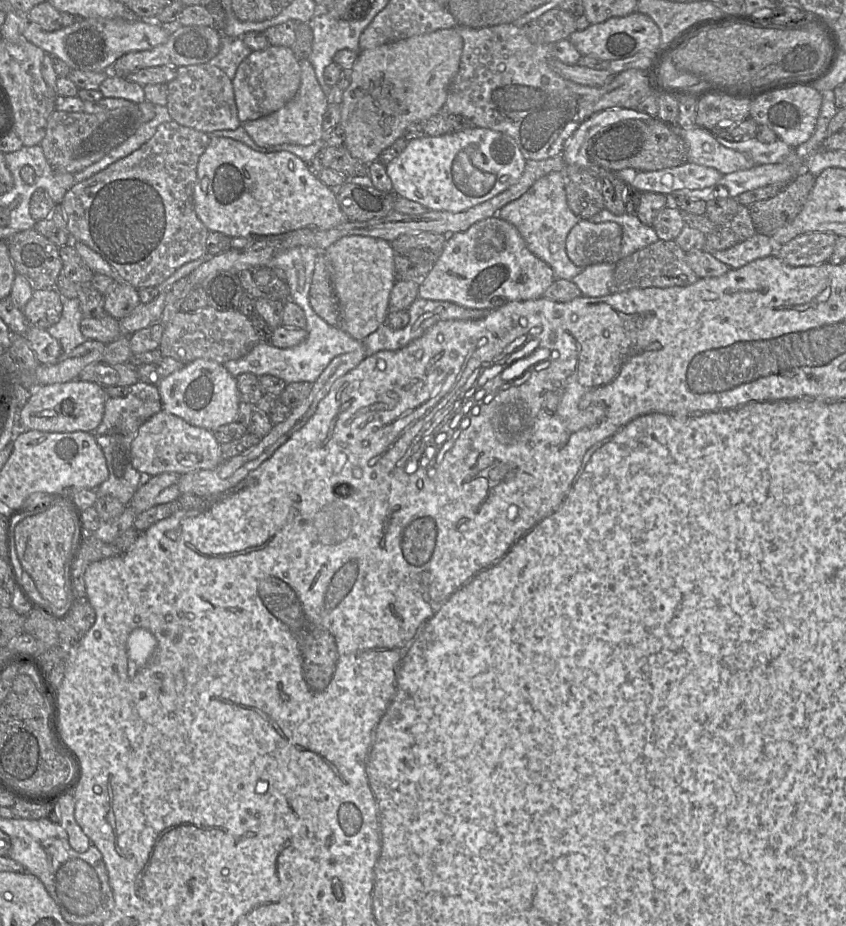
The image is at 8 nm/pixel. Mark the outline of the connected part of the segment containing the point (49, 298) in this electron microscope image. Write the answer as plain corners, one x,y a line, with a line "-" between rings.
55,288
34,290
22,312
30,325
48,329
62,316
62,298

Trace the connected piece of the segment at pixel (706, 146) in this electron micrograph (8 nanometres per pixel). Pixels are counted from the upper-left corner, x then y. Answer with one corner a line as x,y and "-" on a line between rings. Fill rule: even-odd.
695,125
691,128
674,126
667,128
672,129
686,142
688,146
687,162
714,168
722,175
755,166
749,156
723,146
711,131
702,127

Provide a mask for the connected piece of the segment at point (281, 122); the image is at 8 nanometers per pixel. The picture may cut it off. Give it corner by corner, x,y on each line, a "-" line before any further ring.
309,60
299,61
301,81
294,97
280,109
242,124
249,136
259,146
269,147
286,143
307,146
324,139
323,117
329,104
327,96
319,84

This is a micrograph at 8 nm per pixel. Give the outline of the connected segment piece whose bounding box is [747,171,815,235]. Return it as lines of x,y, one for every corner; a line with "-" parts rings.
802,171
775,196
747,206
756,233
771,235
789,224
805,205
814,184
815,176

